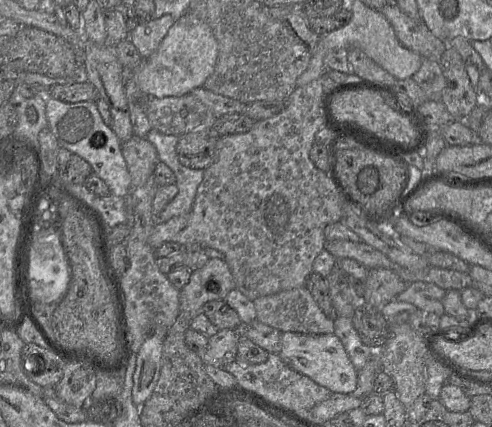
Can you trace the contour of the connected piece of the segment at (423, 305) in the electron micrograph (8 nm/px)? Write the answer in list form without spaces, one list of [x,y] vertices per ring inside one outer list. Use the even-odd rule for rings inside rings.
[[[415,281],[407,284],[405,290],[394,300],[411,303],[423,312],[432,312],[441,316],[445,313],[443,307],[445,294],[446,290],[433,283]]]

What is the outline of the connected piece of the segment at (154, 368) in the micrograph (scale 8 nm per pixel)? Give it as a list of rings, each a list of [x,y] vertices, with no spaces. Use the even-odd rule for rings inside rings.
[[[165,327],[156,328],[136,354],[132,401],[137,407],[146,402],[157,384],[161,371],[163,342],[168,330]]]

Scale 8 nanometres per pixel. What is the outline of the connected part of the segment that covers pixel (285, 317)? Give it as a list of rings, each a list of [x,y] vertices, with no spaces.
[[[305,286],[284,290],[273,295],[258,297],[253,302],[256,310],[256,319],[281,332],[311,335],[334,333],[333,320],[325,315]]]

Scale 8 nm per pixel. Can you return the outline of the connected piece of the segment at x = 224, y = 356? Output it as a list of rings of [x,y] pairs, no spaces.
[[[233,329],[218,330],[209,337],[208,344],[202,354],[198,354],[204,365],[223,368],[236,360],[240,331]]]

